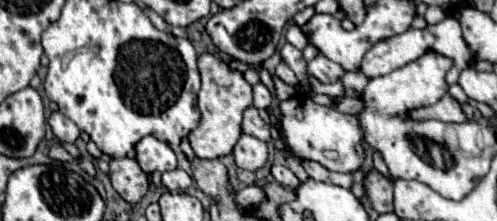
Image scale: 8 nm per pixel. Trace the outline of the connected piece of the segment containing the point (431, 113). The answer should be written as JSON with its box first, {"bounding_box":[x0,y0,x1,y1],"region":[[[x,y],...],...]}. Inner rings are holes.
{"bounding_box":[408,95,466,123],"region":[[[444,95],[436,105],[412,109],[408,115],[414,121],[424,121],[426,119],[452,121],[452,123],[464,123],[466,121],[466,115],[462,113],[458,101],[454,97],[450,97],[450,95]]]}

